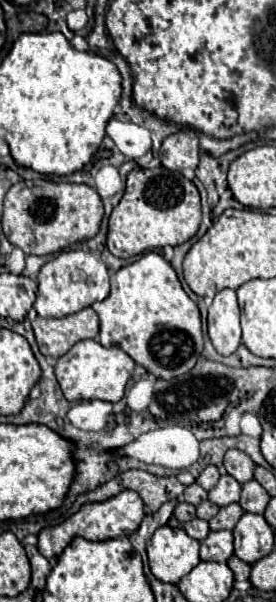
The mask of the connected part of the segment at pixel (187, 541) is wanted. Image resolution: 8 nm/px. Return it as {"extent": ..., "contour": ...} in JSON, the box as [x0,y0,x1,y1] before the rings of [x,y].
{"extent":[149,527,201,583],"contour":[[[159,527],[149,545],[149,569],[163,583],[179,583],[201,559],[199,541],[191,539],[183,527]]]}

